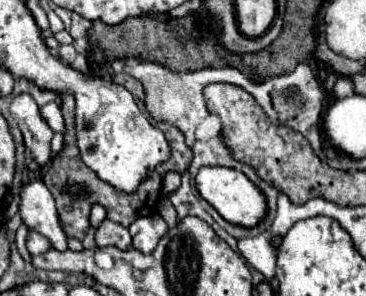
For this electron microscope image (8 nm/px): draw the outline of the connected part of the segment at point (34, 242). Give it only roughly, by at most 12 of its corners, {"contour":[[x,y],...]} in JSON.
{"contour":[[28,229],[26,247],[32,257],[54,249],[44,235]]}

